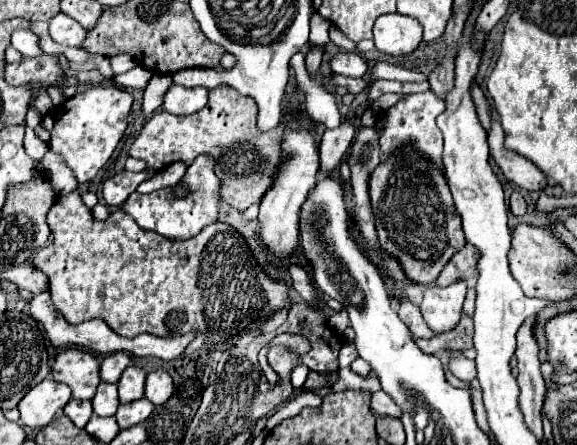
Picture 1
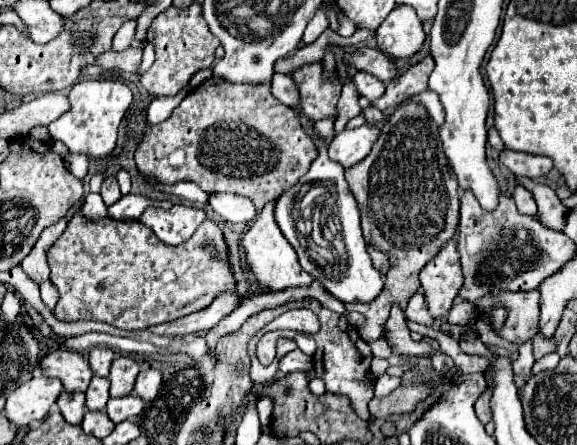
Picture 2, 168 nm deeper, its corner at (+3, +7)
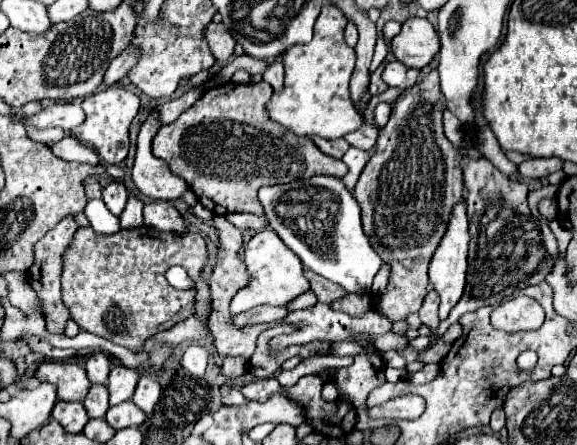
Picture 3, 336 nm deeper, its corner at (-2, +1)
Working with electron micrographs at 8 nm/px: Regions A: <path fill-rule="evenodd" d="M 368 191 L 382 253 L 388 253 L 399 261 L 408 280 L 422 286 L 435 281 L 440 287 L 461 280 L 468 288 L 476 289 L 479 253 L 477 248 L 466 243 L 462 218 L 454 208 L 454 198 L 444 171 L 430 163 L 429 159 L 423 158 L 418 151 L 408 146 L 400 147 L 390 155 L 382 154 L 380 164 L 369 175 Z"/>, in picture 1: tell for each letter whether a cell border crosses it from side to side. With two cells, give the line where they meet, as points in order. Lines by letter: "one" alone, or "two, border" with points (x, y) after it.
A: two, border (465, 242), (448, 260), (435, 280)

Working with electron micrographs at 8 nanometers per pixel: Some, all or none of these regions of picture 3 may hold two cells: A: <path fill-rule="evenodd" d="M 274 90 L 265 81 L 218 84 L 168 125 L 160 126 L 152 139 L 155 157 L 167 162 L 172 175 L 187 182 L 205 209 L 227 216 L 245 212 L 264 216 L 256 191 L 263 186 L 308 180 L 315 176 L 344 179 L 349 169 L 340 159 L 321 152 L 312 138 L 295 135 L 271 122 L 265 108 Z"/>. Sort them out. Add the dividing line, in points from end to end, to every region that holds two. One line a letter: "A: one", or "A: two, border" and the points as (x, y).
A: one

